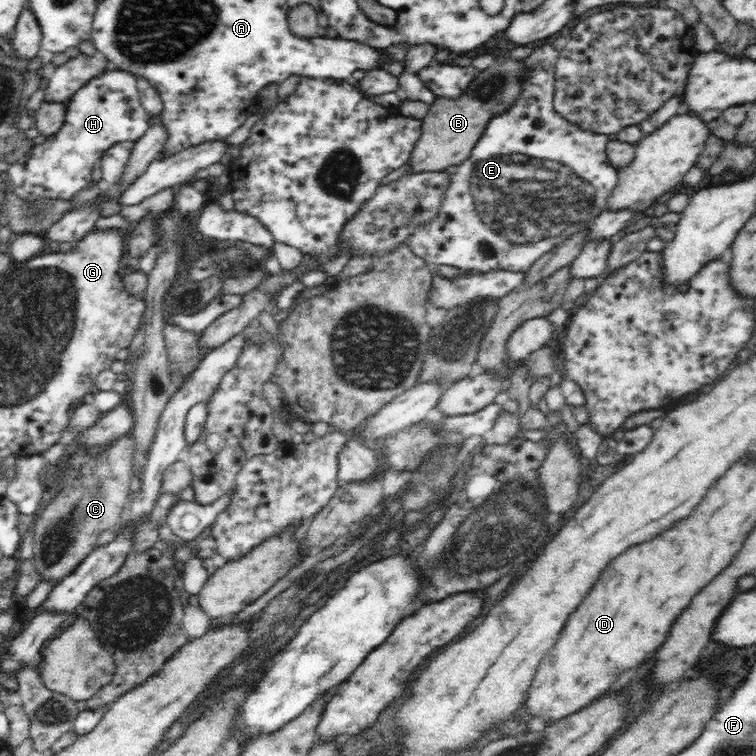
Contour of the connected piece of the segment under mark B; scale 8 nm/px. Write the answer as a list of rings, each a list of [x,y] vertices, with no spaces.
[[[495,60],[488,70],[478,74],[478,78],[460,98],[438,97],[424,118],[423,136],[414,143],[408,158],[409,170],[415,173],[440,173],[445,168],[462,164],[484,135],[488,123],[517,102],[527,69],[518,60]]]

